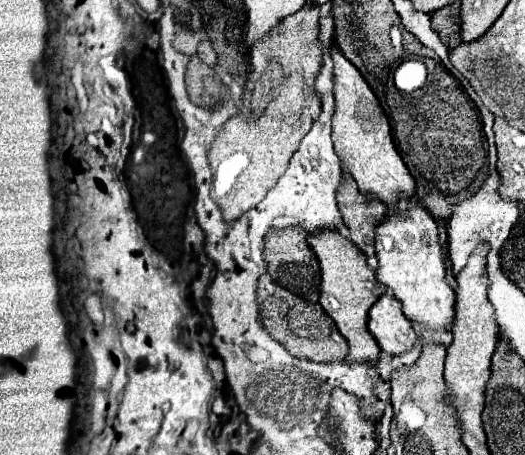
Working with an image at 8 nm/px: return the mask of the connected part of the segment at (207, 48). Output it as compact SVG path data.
M204 39L204 41L200 43L200 47L198 47L198 57L200 57L206 65L210 65L210 67L216 65L218 57L216 57L216 53L214 53L214 49L212 49L212 43L210 43L208 39Z

